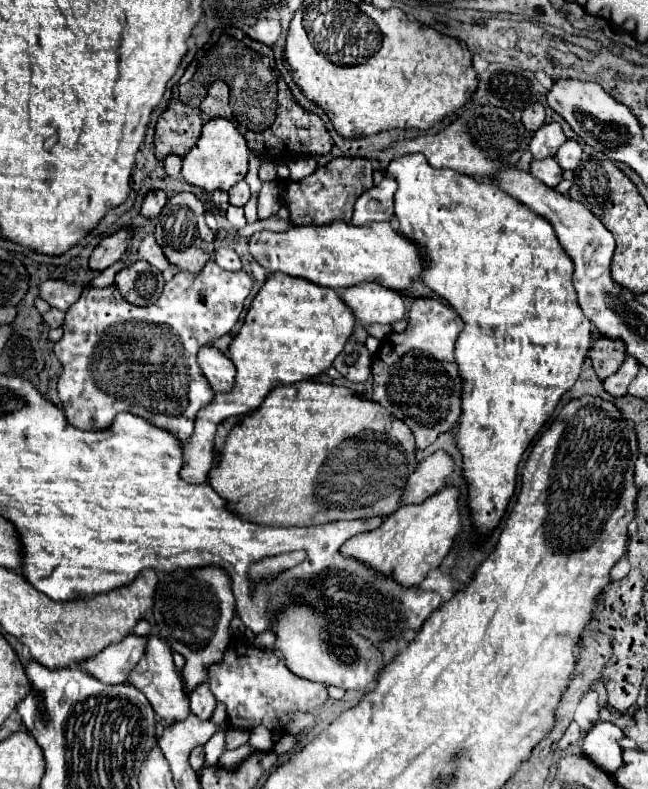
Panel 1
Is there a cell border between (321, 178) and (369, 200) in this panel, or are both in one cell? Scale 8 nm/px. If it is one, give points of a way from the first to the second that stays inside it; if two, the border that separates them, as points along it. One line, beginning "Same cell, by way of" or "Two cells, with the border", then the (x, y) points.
Two cells, with the border (351, 222), (353, 217), (353, 208), (356, 204), (356, 201), (358, 200), (358, 197), (362, 195), (364, 191), (371, 189), (375, 185)

